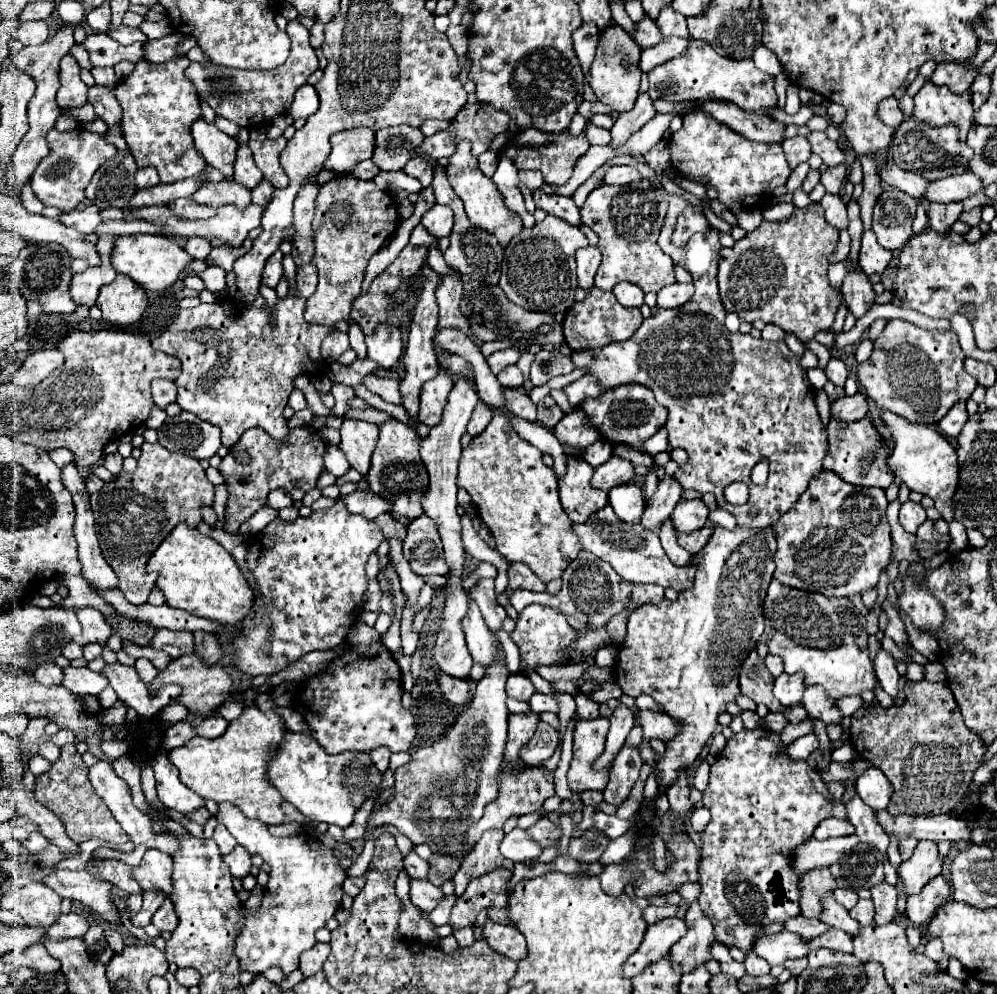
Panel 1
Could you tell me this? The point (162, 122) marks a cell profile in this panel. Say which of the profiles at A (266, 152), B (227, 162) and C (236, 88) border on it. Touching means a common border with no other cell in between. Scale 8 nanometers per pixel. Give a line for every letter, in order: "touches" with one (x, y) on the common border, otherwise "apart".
A: apart
B: touches (194, 145)
C: touches (191, 80)

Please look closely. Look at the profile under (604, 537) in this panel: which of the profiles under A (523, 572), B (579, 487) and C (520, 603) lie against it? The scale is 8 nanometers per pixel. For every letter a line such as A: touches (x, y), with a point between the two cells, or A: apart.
A: apart
B: touches (591, 514)
C: touches (618, 573)

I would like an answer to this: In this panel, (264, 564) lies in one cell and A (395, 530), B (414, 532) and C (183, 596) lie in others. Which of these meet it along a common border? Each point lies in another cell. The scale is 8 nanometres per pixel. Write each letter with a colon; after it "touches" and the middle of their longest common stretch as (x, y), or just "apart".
A: touches (380, 528)
B: apart
C: touches (247, 614)

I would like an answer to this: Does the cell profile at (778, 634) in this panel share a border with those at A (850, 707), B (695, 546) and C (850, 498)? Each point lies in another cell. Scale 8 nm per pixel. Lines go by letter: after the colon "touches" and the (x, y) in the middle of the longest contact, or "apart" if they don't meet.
A: touches (848, 695)
B: apart
C: touches (809, 590)

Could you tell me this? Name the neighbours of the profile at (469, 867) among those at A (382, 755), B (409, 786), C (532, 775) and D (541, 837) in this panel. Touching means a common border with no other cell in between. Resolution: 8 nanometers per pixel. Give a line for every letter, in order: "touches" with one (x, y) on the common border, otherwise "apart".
A: apart
B: touches (469, 852)
C: touches (485, 830)
D: apart

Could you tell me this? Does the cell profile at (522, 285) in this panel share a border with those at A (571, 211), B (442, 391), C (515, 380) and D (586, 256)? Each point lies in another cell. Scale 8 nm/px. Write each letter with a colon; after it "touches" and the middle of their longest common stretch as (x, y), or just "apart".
A: touches (563, 219)
B: apart
C: apart
D: touches (576, 262)

